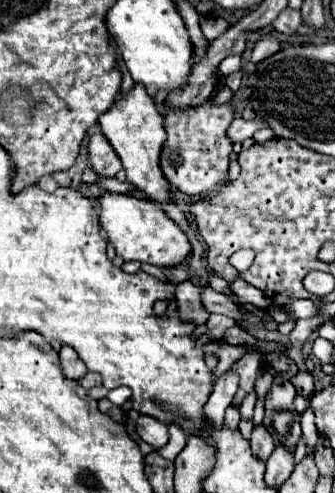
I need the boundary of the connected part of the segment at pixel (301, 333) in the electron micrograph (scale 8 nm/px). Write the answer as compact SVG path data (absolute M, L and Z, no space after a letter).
M298 319L294 331L290 333L290 347L288 347L288 357L296 363L298 359L304 359L300 353L300 347L304 341L310 339L310 335L318 329L318 319Z

